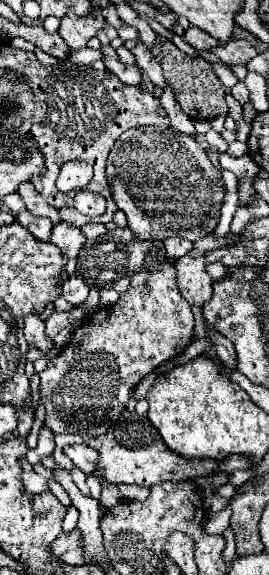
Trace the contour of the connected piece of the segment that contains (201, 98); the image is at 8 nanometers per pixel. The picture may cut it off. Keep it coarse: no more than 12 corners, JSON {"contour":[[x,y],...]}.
{"contour":[[158,38],[150,52],[184,114],[228,113],[212,66]]}

